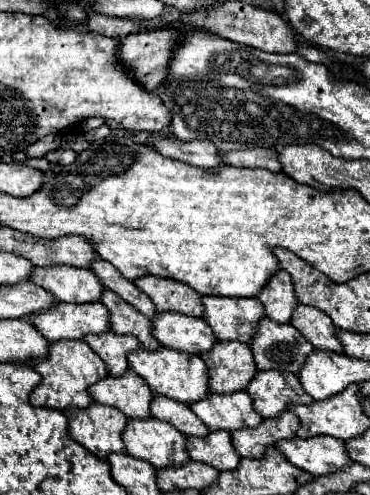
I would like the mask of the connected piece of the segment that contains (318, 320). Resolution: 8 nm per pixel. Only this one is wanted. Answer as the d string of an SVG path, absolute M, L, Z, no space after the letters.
M302 303L296 305L290 325L294 325L306 337L306 341L314 345L314 349L342 353L342 345L338 343L338 337L334 337L336 327L332 325L330 317L326 317L320 309L306 307Z

